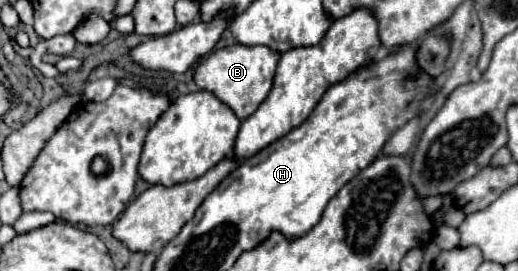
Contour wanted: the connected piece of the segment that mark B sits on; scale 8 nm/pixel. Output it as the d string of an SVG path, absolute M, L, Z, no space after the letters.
M233 44L227 48L219 48L211 52L207 58L203 58L193 70L193 80L199 90L207 90L215 94L223 104L227 104L235 112L239 120L245 120L267 98L273 84L279 56L281 56L279 52L273 52L265 46L249 48L243 44Z

